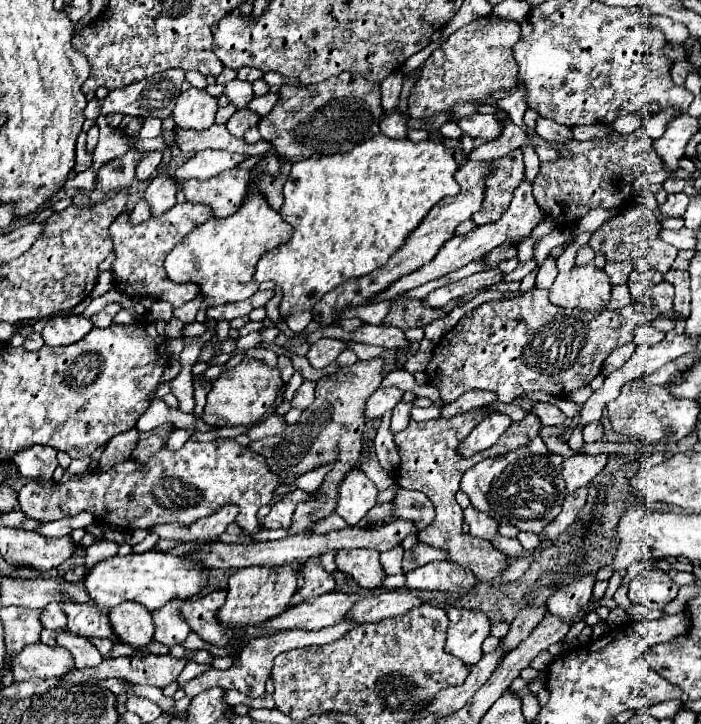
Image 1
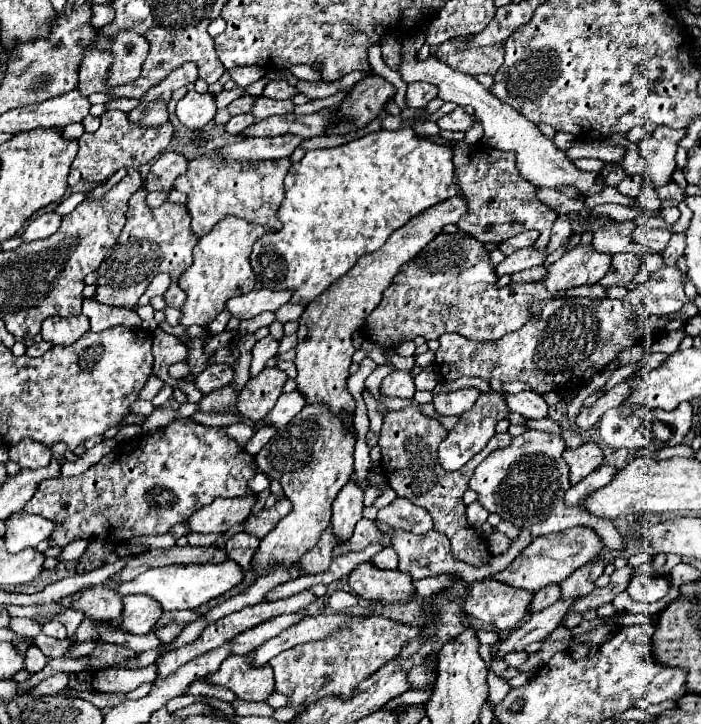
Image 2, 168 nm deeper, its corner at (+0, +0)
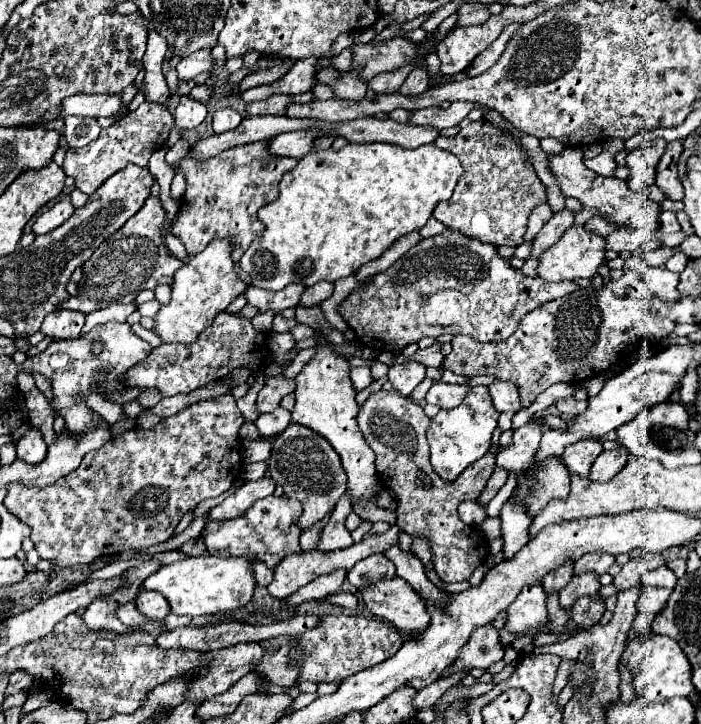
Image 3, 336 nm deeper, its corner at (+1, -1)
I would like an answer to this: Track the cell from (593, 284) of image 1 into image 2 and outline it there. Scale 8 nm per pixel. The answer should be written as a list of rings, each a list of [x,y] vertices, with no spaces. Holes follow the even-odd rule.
[[[576,246],[548,268],[544,284],[550,294],[578,286],[592,286],[608,272],[610,260],[610,254],[600,254],[592,246]]]

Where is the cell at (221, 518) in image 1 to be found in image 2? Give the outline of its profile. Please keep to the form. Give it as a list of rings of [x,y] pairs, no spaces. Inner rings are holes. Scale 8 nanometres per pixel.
[[[256,496],[242,498],[216,498],[210,506],[194,512],[188,520],[188,532],[210,534],[210,532],[226,532],[234,524],[240,524],[248,518]]]

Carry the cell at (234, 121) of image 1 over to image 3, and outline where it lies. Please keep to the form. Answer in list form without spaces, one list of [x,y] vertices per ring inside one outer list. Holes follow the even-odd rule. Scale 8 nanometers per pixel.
[[[219,109],[219,111],[215,111],[215,115],[213,115],[211,127],[213,127],[215,133],[225,133],[225,131],[235,129],[235,127],[241,123],[241,119],[243,119],[243,117],[241,117],[237,111],[233,111],[233,109]]]

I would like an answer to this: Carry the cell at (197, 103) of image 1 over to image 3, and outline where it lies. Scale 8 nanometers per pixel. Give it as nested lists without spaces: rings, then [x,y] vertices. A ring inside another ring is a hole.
[[[187,95],[181,97],[175,109],[175,125],[179,129],[195,129],[207,117],[207,109],[201,101],[195,101]]]

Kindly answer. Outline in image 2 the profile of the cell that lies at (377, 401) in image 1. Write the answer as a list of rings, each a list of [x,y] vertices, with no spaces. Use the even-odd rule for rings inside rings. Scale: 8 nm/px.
[[[392,372],[382,380],[380,392],[388,398],[412,398],[416,392],[414,378],[410,372]]]

